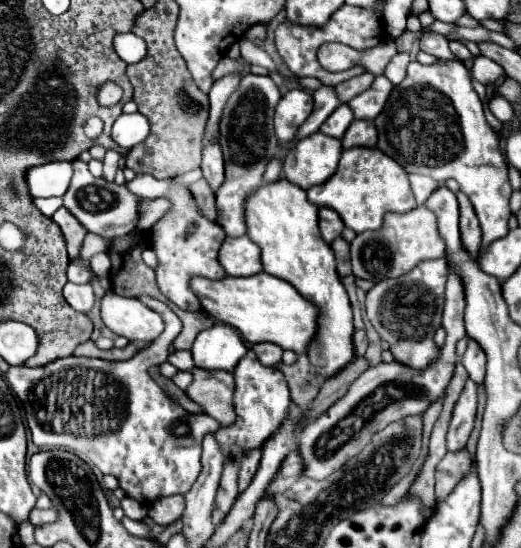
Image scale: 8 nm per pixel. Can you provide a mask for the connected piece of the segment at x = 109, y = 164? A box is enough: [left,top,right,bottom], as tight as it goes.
[102,150,120,182]

